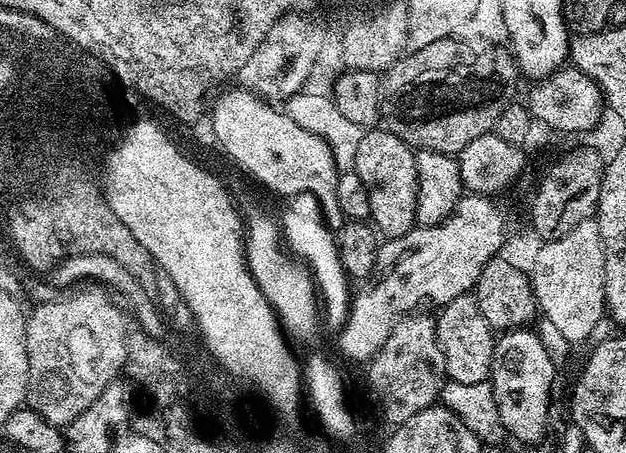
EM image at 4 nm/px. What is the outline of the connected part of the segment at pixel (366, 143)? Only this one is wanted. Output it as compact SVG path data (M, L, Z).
M385 129L364 130L361 145L357 145L355 170L369 193L370 222L376 232L387 239L407 235L417 226L417 165L415 151Z

